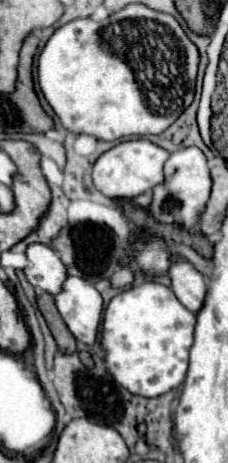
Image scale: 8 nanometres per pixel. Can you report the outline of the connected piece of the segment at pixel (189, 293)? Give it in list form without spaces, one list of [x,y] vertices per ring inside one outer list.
[[[174,258],[170,266],[170,280],[172,280],[172,292],[176,298],[190,310],[198,312],[206,298],[206,282],[202,274],[188,262]]]

